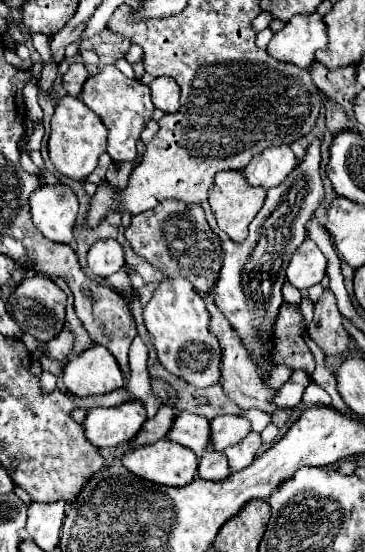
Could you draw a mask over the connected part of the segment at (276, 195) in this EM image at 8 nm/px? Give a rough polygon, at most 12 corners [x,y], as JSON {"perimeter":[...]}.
{"perimeter":[[319,142],[223,242],[215,304],[261,380],[287,264],[323,200]]}

